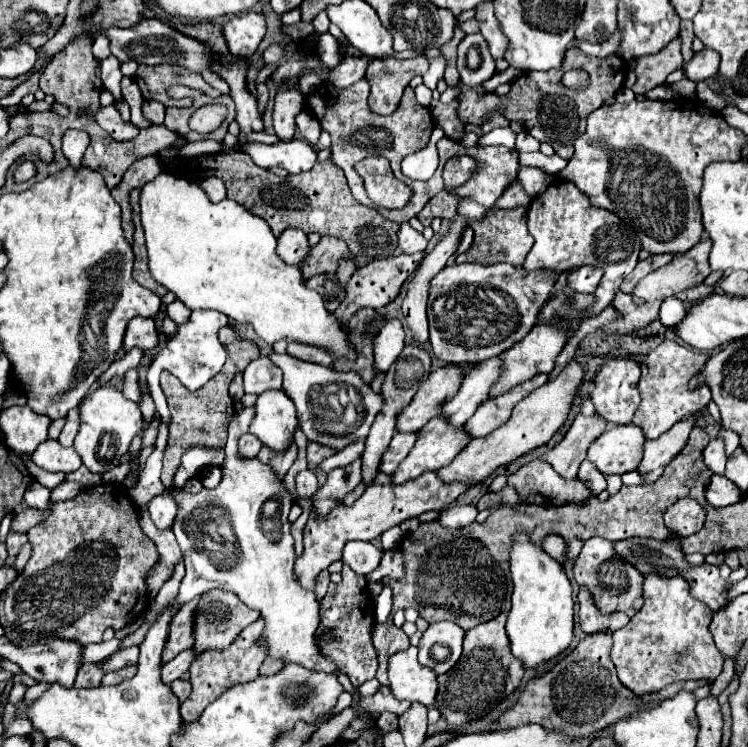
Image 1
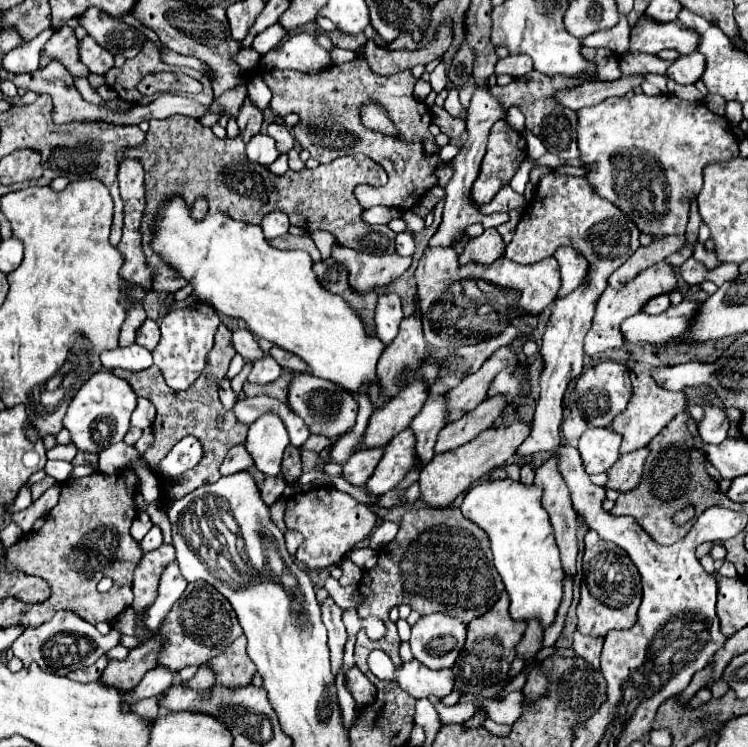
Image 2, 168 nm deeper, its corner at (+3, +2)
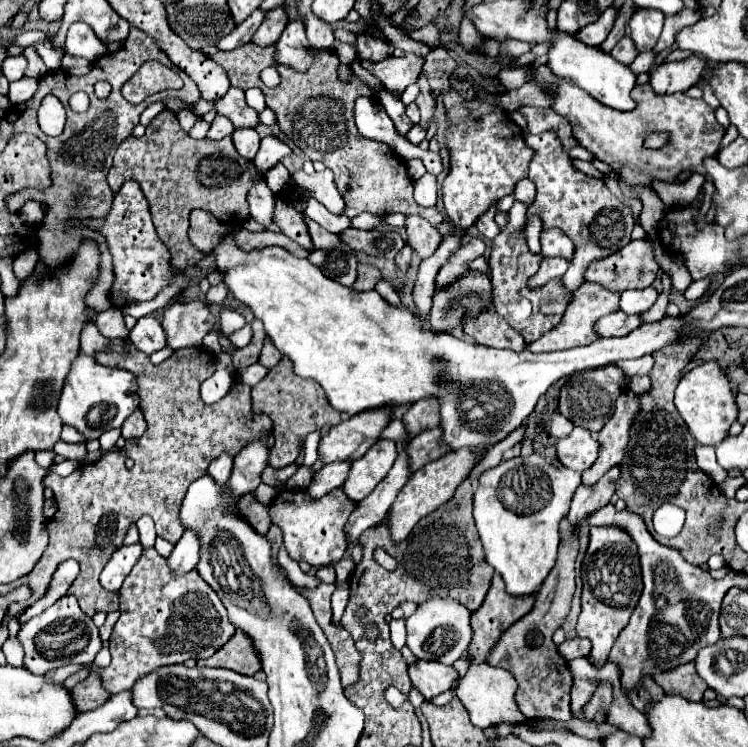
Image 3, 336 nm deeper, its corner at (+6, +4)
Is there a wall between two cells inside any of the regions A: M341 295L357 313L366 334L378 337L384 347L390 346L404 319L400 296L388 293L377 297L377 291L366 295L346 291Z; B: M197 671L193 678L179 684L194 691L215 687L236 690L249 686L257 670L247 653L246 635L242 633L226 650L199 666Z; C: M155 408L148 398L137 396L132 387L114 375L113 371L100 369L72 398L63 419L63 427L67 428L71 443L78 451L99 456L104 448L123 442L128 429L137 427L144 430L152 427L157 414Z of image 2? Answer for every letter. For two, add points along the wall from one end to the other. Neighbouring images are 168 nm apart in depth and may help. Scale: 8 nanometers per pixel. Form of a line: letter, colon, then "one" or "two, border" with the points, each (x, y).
A: two, border (377, 297), (374, 309), (376, 336)
B: two, border (202, 665), (206, 665), (213, 671), (213, 687)
C: two, border (137, 396), (135, 398), (135, 407), (129, 417), (129, 425), (131, 427)

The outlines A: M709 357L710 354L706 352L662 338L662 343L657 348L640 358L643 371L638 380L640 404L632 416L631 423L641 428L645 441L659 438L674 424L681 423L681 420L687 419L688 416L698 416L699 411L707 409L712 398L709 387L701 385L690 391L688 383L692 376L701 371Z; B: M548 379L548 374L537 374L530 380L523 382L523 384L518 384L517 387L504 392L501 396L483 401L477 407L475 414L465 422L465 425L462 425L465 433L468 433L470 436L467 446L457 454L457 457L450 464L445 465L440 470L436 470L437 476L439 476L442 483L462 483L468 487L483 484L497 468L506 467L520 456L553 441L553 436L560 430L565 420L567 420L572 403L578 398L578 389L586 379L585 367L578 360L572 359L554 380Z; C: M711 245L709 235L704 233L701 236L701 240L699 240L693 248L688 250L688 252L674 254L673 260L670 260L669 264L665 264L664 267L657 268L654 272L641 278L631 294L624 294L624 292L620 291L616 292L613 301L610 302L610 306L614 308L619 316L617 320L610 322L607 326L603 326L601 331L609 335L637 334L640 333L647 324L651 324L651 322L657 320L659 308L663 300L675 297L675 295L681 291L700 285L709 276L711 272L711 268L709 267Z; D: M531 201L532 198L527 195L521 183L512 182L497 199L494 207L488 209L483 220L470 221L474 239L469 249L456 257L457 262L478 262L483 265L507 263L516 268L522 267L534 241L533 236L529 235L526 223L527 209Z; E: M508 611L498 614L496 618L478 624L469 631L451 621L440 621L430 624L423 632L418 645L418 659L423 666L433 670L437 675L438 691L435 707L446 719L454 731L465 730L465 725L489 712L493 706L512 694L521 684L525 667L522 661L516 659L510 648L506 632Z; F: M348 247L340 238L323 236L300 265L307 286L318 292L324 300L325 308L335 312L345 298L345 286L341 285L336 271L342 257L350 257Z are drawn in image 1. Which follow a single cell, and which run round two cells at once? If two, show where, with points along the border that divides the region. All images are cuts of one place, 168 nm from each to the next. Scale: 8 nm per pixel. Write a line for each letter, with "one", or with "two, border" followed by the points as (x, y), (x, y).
A: one
B: two, border (548, 381), (521, 399), (501, 425), (481, 437), (470, 439)
C: one
D: two, border (494, 207), (503, 209), (524, 207), (526, 209)
E: two, border (466, 631), (461, 642), (462, 648), (459, 659), (447, 671), (438, 675)
F: two, border (335, 273), (326, 272), (312, 275), (305, 280)

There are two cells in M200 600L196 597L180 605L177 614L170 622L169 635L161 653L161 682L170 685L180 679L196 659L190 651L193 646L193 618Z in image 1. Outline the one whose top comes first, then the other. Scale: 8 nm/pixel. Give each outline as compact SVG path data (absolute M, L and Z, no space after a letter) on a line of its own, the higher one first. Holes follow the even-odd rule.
M196 597L188 603L180 605L180 609L171 620L167 642L163 648L163 653L161 653L161 665L167 664L177 654L190 650L193 646L194 609L199 600L200 597Z
M185 650L177 654L167 664L161 667L161 682L170 685L174 680L180 679L181 675L187 671L196 659L196 654L190 650Z

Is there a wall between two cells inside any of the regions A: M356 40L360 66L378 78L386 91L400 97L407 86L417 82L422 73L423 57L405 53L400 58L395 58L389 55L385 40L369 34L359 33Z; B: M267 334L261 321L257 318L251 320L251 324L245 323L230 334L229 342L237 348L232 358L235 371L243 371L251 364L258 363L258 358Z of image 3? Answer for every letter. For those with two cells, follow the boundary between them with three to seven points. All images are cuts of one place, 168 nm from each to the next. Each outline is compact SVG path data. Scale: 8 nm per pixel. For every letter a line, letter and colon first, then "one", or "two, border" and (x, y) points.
A: two, border (390, 55), (378, 61), (360, 60)
B: two, border (250, 324), (250, 340), (237, 349)

